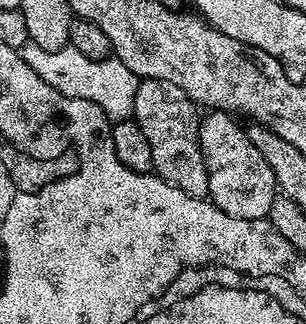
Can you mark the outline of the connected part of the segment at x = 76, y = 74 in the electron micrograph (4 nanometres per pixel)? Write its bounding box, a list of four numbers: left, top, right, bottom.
[19,42,141,122]

